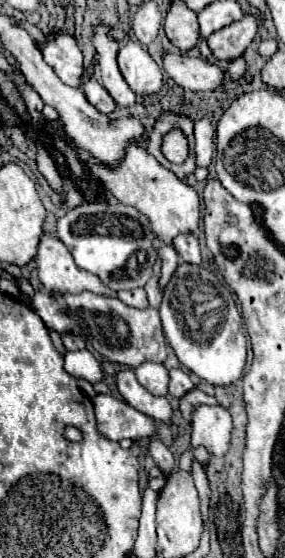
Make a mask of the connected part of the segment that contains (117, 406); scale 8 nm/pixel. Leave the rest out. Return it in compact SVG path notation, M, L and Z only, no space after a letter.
M97 394L93 398L97 430L107 440L119 442L123 438L149 438L155 434L155 422L131 408L125 400L111 394Z

